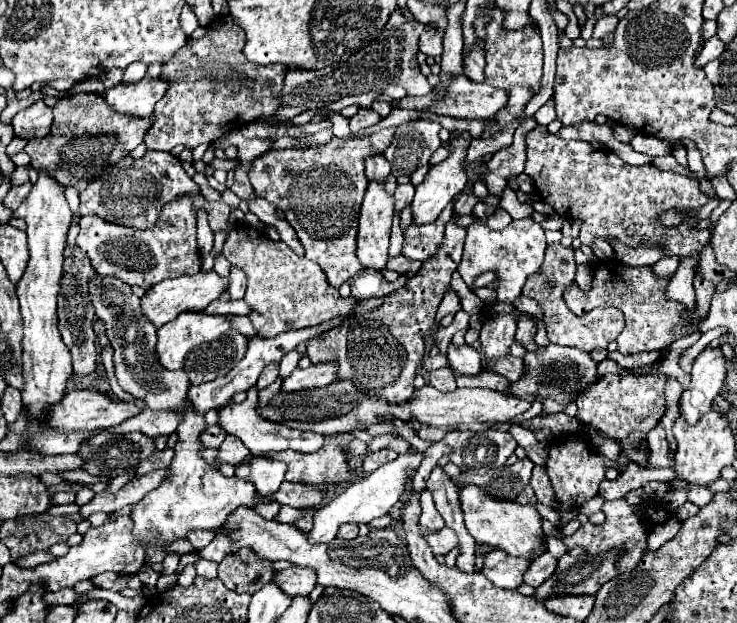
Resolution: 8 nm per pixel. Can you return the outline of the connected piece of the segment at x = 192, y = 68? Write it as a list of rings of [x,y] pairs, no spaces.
[[[230,15],[216,18],[201,39],[187,39],[185,47],[161,69],[161,77],[169,81],[169,89],[155,107],[153,127],[145,135],[147,149],[171,151],[175,145],[191,149],[201,143],[211,145],[245,123],[275,115],[281,107],[277,95],[287,67],[279,63],[269,67],[249,63],[241,53],[243,45],[245,33]]]

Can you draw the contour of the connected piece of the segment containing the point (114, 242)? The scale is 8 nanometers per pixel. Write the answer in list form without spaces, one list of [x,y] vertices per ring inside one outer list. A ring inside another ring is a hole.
[[[187,197],[173,201],[161,209],[157,225],[153,229],[129,229],[103,221],[101,217],[79,217],[81,233],[77,245],[91,259],[91,265],[99,275],[113,275],[127,285],[139,285],[143,289],[181,275],[195,275],[199,271],[199,249],[195,243],[195,213]]]

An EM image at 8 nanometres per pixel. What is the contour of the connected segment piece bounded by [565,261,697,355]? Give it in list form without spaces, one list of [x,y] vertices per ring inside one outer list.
[[[605,261],[595,267],[595,277],[593,277],[593,289],[585,295],[581,289],[573,283],[565,291],[565,303],[575,315],[583,315],[595,307],[617,307],[625,315],[625,329],[621,331],[617,345],[619,351],[629,355],[629,353],[639,353],[639,351],[661,351],[669,347],[677,337],[671,335],[671,327],[675,323],[689,323],[695,325],[695,319],[681,319],[681,311],[687,307],[677,301],[667,301],[663,297],[663,289],[669,283],[669,279],[657,279],[651,273],[651,267],[639,267],[631,269],[621,263]]]

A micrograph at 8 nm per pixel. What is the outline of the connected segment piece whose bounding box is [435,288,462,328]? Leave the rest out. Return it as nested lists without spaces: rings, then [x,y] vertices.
[[[448,288],[436,313],[435,320],[437,323],[437,327],[442,327],[440,322],[445,315],[454,315],[457,313],[457,311],[461,309],[462,307],[460,303],[460,298],[458,297],[457,293],[452,288]]]

